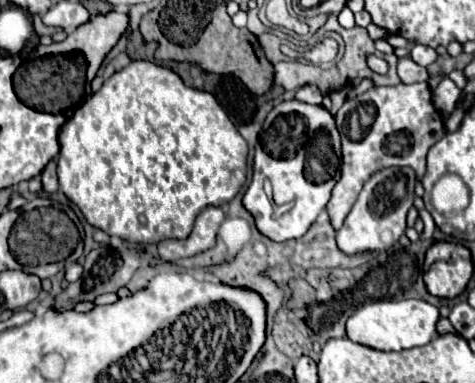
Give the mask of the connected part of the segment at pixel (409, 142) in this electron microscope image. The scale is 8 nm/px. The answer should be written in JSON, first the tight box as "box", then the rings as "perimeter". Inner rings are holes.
{"box":[327,82,445,230],"perimeter":[[[427,82],[373,86],[359,96],[347,98],[337,112],[335,122],[343,146],[341,178],[335,184],[327,204],[327,214],[335,230],[343,226],[343,220],[361,192],[361,186],[375,172],[391,166],[409,166],[413,168],[417,180],[421,180],[425,176],[425,156],[429,148],[445,136],[443,116],[433,106]]]}

